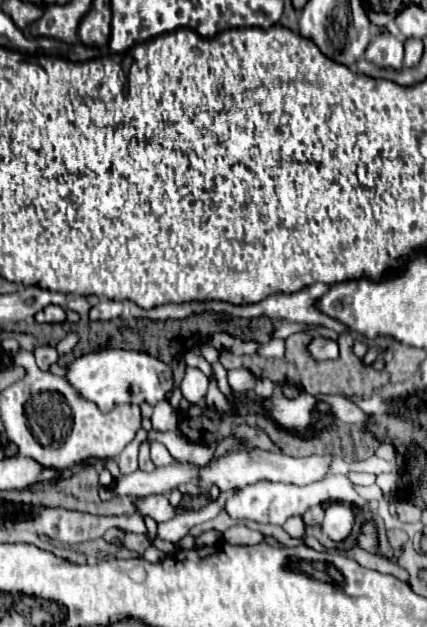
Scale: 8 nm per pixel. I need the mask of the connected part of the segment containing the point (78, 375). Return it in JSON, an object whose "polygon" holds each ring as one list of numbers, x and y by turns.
{"polygon":[[104,349,100,353,90,353,74,359,64,373,64,379,80,393,82,399,98,405,102,413,108,413,114,405,120,403,148,403,156,405,166,399,166,395,174,389,172,367,162,363,148,353,124,351,124,349]]}

